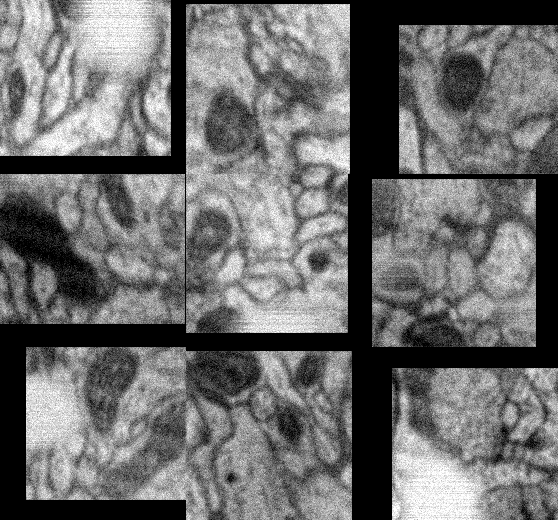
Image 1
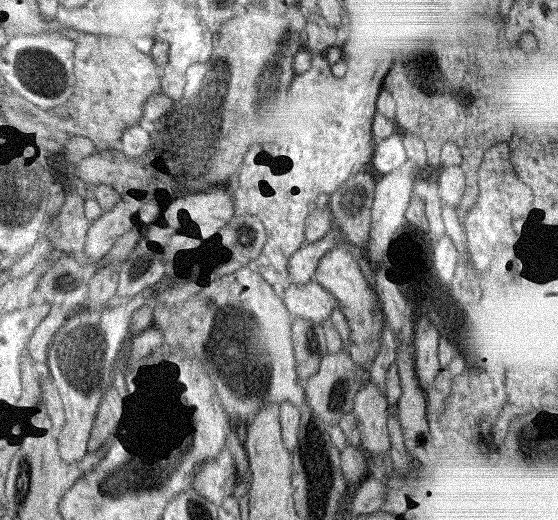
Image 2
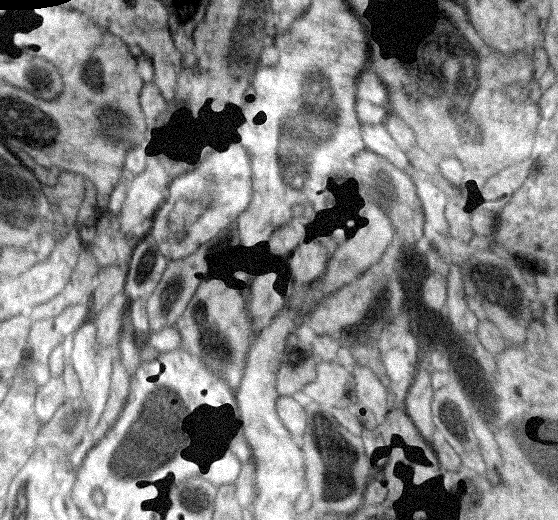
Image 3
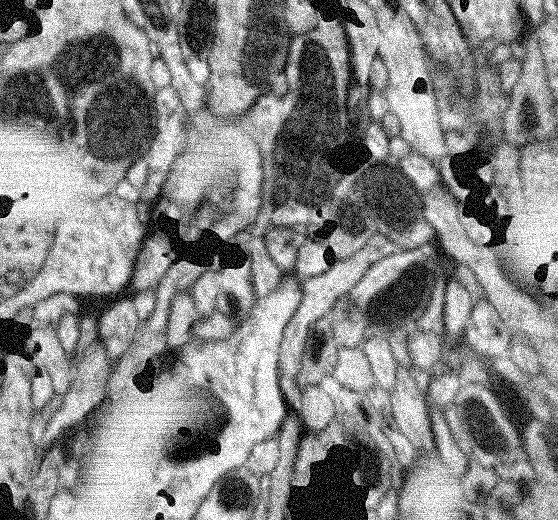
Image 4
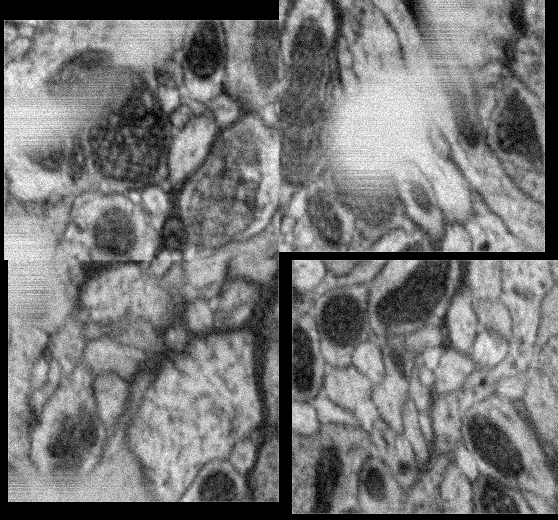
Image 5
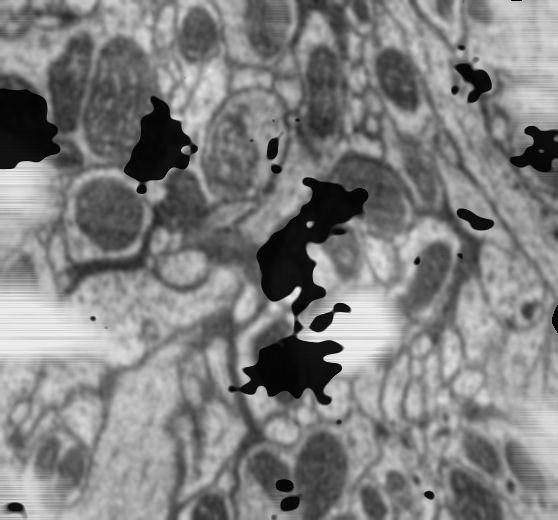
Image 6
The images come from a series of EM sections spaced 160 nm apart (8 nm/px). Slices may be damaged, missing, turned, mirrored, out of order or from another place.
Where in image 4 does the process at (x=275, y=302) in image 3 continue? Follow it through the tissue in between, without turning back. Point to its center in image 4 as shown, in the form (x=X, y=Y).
(x=215, y=402)

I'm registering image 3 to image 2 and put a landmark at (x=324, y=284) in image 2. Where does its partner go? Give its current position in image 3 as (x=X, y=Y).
(x=312, y=285)

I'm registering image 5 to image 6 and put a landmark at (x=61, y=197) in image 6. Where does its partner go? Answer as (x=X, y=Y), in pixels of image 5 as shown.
(x=65, y=216)

